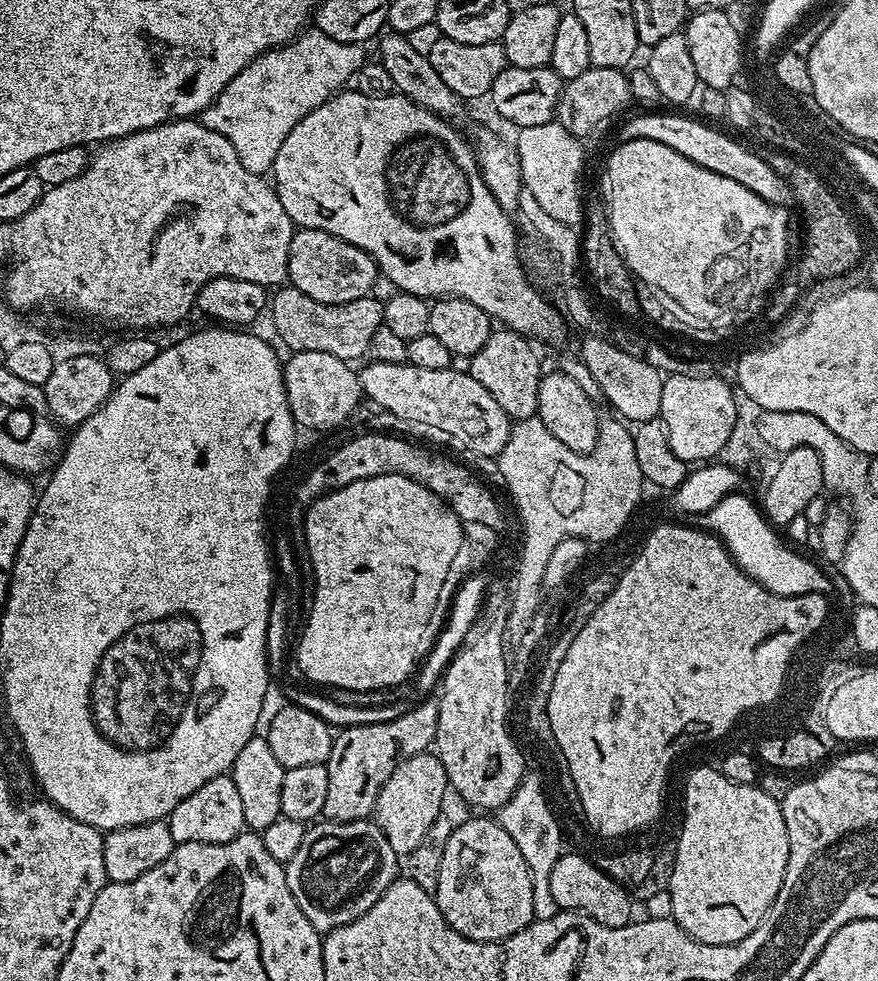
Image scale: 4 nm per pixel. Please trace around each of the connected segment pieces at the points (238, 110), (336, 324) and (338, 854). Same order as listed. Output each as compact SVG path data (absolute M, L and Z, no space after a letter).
M311 31L298 37L293 44L284 44L281 48L264 52L257 60L250 61L217 94L216 101L202 115L203 123L216 132L221 132L249 169L271 169L278 141L293 119L292 111L300 107L303 109L331 93L331 88L336 83L342 84L350 79L364 60L362 49L348 47L343 44L343 39L325 32Z
M285 286L270 296L270 312L272 308L272 324L288 340L293 340L296 346L309 348L321 348L324 352L339 353L340 335L344 327L349 324L356 336L367 337L372 329L377 327L382 316L382 308L372 296L360 296L357 300L348 300L345 304L329 302L328 300L316 300L310 294L302 290Z
M324 818L319 822L309 823L305 828L308 829L305 832L303 829L294 854L284 864L286 886L290 886L290 894L294 894L294 902L298 902L302 914L306 914L306 918L317 930L331 930L364 912L380 896L380 893L397 879L398 854L384 837L380 825L368 818L363 820Z

